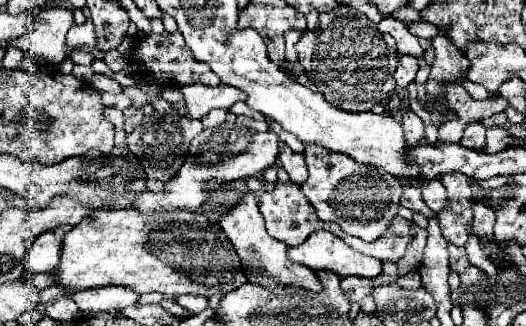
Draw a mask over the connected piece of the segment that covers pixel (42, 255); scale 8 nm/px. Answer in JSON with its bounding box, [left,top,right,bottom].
[25,226,71,274]

